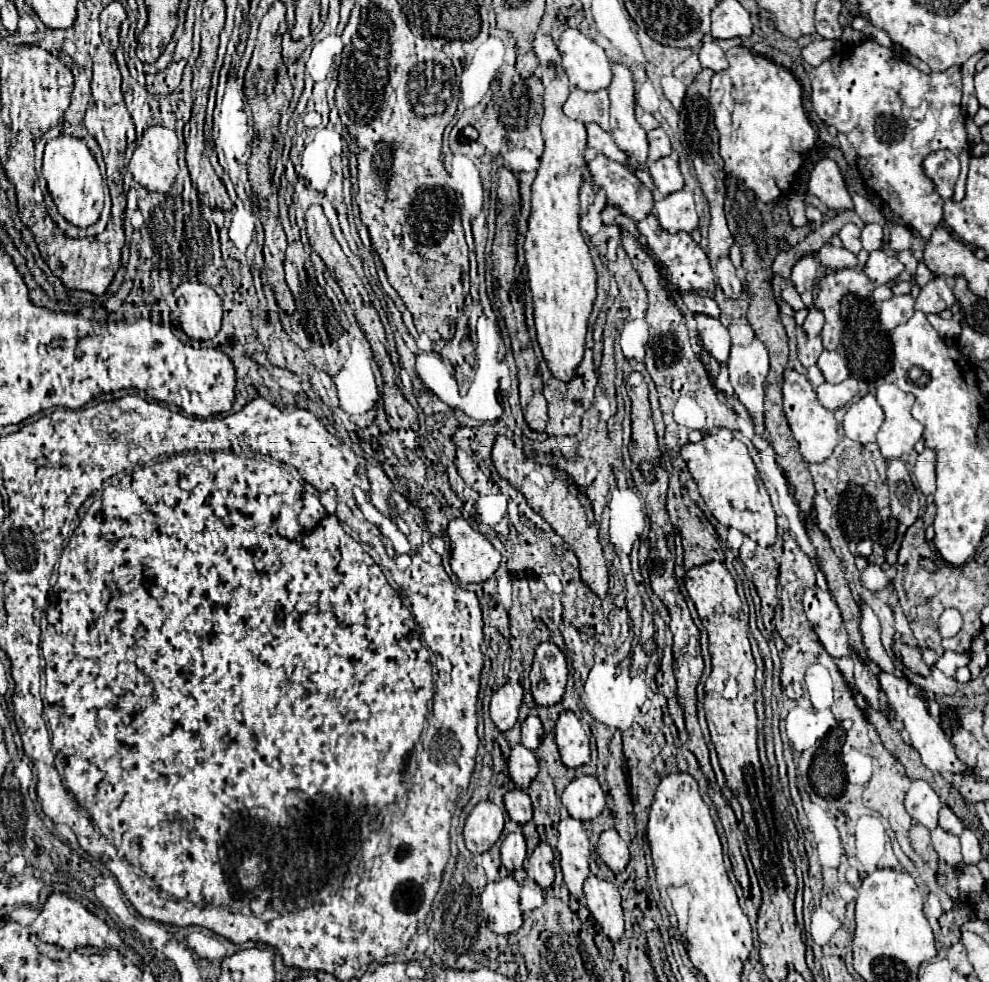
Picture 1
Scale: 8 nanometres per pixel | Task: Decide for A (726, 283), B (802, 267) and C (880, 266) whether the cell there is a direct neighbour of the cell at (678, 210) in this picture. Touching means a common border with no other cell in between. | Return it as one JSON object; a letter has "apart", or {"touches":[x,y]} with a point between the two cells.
{"A":"apart","B":"apart","C":"apart"}

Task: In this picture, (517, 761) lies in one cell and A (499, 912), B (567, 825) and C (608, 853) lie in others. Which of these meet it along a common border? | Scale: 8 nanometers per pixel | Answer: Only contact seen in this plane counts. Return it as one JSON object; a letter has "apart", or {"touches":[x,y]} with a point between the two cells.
{"A":"apart","B":"apart","C":"apart"}

